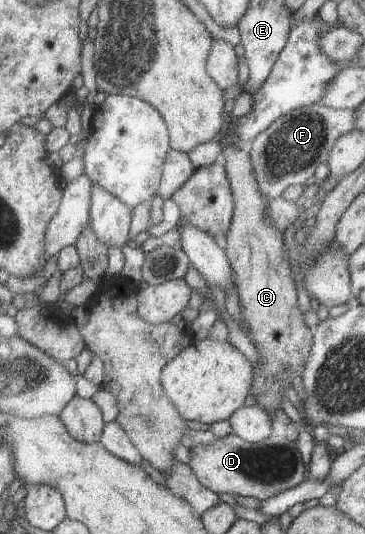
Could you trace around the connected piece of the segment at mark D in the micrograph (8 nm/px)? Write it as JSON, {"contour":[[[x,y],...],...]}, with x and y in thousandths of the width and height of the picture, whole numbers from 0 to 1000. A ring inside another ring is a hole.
{"contour":[[[636,811],[581,831],[537,833],[523,841],[523,858],[521,876],[570,918],[638,931],[696,931],[710,938],[751,933],[827,906],[841,880],[814,828],[786,824],[784,816],[742,816],[726,826],[682,830]]]}

